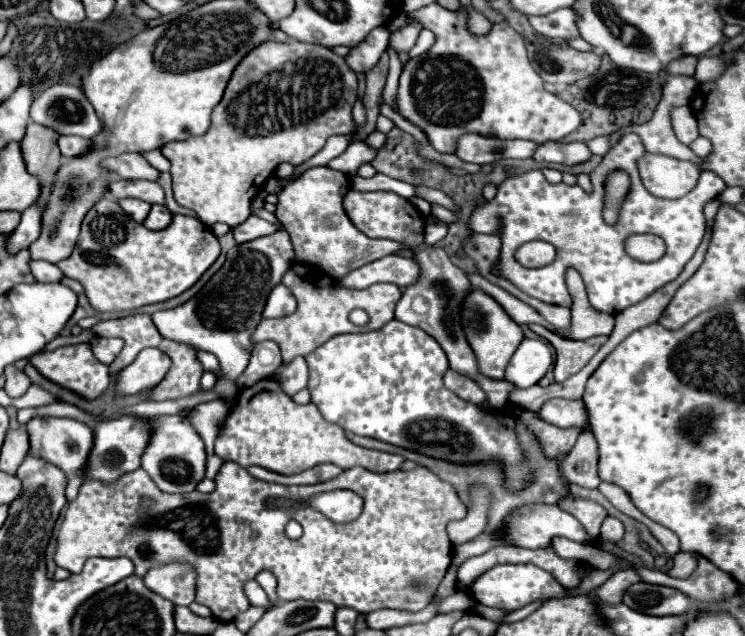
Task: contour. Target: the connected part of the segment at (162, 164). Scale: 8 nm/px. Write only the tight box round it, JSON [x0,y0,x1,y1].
[142,149,170,171]

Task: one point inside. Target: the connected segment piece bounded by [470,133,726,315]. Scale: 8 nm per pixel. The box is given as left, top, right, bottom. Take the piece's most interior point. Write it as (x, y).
(526, 207)

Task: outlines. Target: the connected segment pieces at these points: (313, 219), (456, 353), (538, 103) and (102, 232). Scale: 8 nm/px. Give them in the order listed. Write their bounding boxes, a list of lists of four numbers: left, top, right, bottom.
[[276,167,406,279],[394,249,514,409],[396,3,580,153],[58,199,220,311]]

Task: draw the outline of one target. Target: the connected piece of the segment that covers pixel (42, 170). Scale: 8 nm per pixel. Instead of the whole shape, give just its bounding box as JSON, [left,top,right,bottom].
[22,123,60,203]

